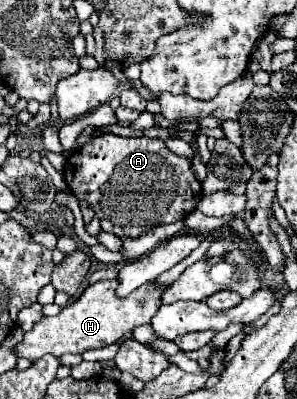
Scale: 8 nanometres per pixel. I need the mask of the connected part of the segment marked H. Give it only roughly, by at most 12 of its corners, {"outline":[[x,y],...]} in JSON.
{"outline":[[119,280],[91,284],[57,316],[43,316],[17,356],[83,354],[149,324],[165,288],[127,298]]}

